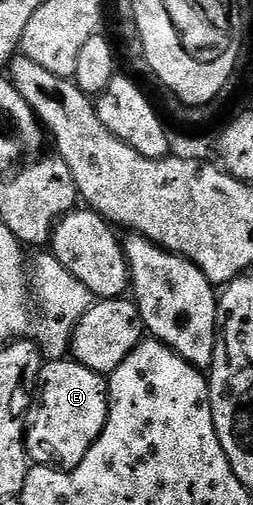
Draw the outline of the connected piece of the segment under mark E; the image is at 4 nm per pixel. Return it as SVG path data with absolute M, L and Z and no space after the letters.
M74 358L41 363L38 407L24 438L29 461L41 468L77 468L106 426L108 405L108 382L101 373L82 366Z

